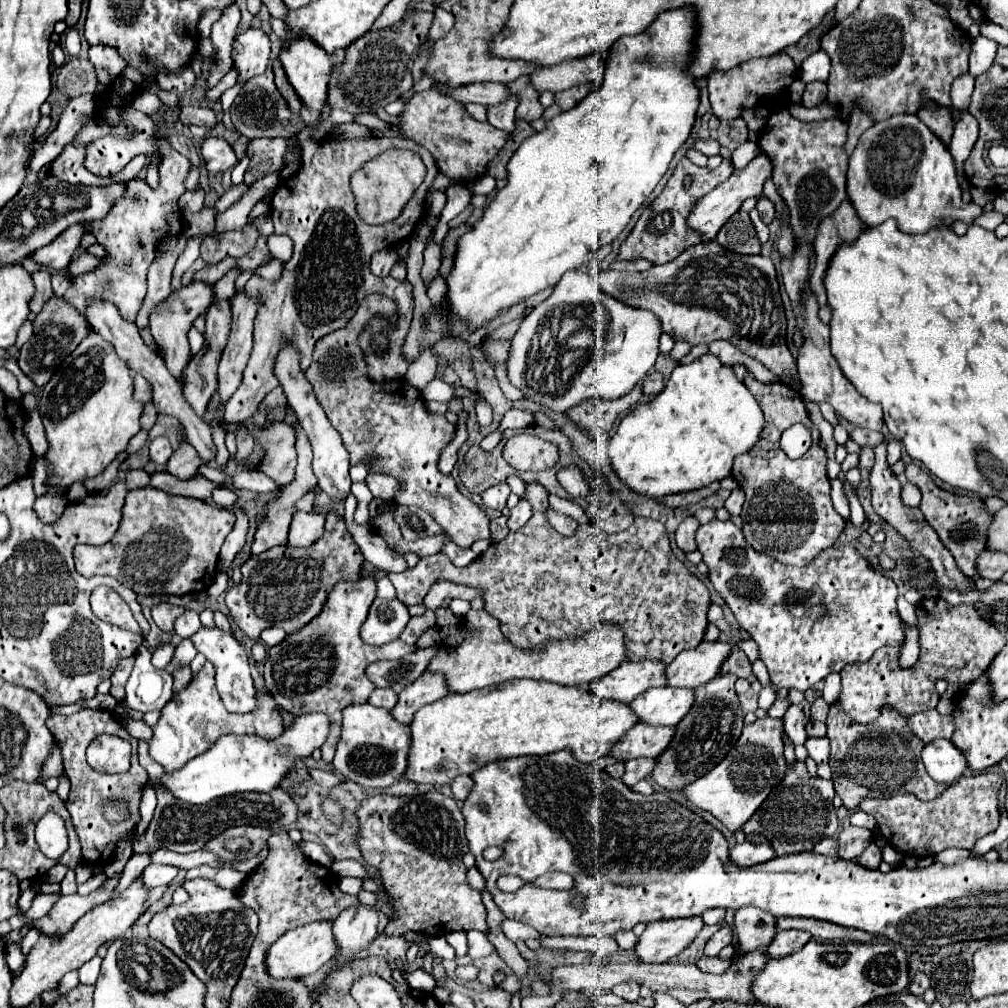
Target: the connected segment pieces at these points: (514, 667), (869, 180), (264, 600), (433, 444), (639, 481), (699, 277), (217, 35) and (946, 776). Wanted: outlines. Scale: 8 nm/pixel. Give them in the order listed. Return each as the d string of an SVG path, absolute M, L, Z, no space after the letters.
M469 609L465 623L475 627L477 633L471 635L459 647L445 647L429 663L429 671L439 671L447 677L449 689L455 693L467 693L473 689L491 687L509 679L545 679L561 685L589 685L595 679L611 673L619 663L627 659L627 645L623 639L623 629L617 623L597 623L595 629L587 631L583 637L561 639L545 643L533 649L517 649L499 631L499 621L483 611Z
M893 115L891 119L875 123L861 135L855 153L849 157L847 195L853 207L859 211L863 225L875 227L887 221L887 217L895 217L899 229L905 233L925 233L937 225L951 225L955 219L971 225L983 213L983 207L963 203L955 159L949 147L931 129L927 129L917 115Z
M333 515L333 525L327 523L323 537L311 547L279 545L263 555L251 555L241 565L241 583L229 587L225 603L235 623L253 641L259 641L259 633L267 627L281 627L287 633L293 633L321 611L327 593L337 581L357 579L361 575L361 563L363 555L347 531L345 521Z
M367 295L367 299L363 299L363 303L359 305L355 317L351 319L351 323L347 327L333 331L331 335L325 335L315 345L313 361L311 361L311 367L305 371L305 375L309 377L309 381L313 385L319 405L323 407L331 425L341 433L343 443L351 455L351 465L357 465L357 463L363 463L369 459L373 473L385 473L399 481L399 491L395 493L395 503L417 505L417 507L425 509L435 519L435 523L439 523L451 535L453 543L457 543L459 547L471 547L479 539L489 539L489 519L487 519L485 511L481 511L473 501L463 497L455 479L449 475L443 475L437 467L441 449L455 437L455 425L451 425L445 419L445 415L431 413L425 405L421 391L417 387L409 385L407 381L403 381L403 379L393 379L393 381L369 379L365 353L361 349L359 337L361 337L365 325L369 325L375 315L383 315L383 319L389 323L389 327L397 329L399 317L396 313L395 301L391 301L385 295Z
M713 353L709 355L701 355L699 359L695 359L693 363L689 365L677 365L671 373L671 379L667 381L665 389L655 397L651 399L649 403L643 403L639 405L637 409L633 409L621 423L619 423L619 431L615 433L615 437L609 441L609 457L611 457L611 465L613 469L617 471L617 475L625 481L625 485L639 493L639 495L645 495L645 497L661 497L661 495L669 495L669 493L683 493L683 491L693 491L693 489L701 489L701 487L707 487L711 485L713 481L721 481L723 477L731 475L731 463L737 455L743 455L747 451L751 451L751 447L755 447L755 443L759 441L759 435L765 427L765 417L761 413L761 407L757 403L757 399L751 395L751 391L743 385L743 381L739 381L735 377L735 371L731 365L725 365L721 363Z
M707 241L685 249L683 255L675 257L665 265L653 265L649 271L625 273L625 277L623 273L619 273L619 279L605 277L603 285L599 287L603 293L631 307L653 311L661 319L663 331L673 333L677 341L687 341L691 347L697 343L711 343L715 339L725 339L737 349L741 349L745 355L763 363L771 373L775 373L775 377L795 373L797 369L795 359L791 357L785 343L785 335L787 335L785 311L779 297L775 265L769 257L731 253L725 247L721 247L717 241Z
M231 3L223 15L219 17L217 23L213 23L211 29L211 41L215 47L215 65L211 67L209 73L209 87L217 85L219 79L233 67L233 59L231 59L231 49L233 49L233 41L235 41L235 33L237 33L237 25L241 21L241 11L237 3Z
M935 739L925 745L921 757L927 773L945 785L953 785L969 769L967 759L963 759L963 753L949 739Z

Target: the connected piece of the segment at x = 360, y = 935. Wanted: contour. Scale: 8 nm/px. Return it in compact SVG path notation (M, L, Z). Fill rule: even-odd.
M357 903L341 911L333 923L333 935L341 945L339 957L351 957L377 937L379 911Z

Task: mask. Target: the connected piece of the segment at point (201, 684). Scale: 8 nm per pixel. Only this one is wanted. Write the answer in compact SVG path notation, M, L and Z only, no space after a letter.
M205 663L203 669L199 671L199 675L189 683L189 687L185 691L181 691L177 697L173 697L161 709L161 719L153 727L153 737L149 741L149 753L159 765L163 765L165 773L179 771L179 767L183 767L183 763L187 763L189 759L203 753L219 735L255 733L265 739L273 739L273 737L281 735L281 731L283 731L283 717L267 689L261 691L261 707L257 707L255 711L243 713L243 715L231 715L223 707L223 701L217 693L213 665Z

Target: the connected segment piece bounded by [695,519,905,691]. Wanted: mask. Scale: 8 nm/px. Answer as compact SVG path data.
M711 519L697 529L695 539L697 549L709 567L713 587L725 599L739 625L757 641L759 657L767 665L773 685L807 691L829 673L841 671L849 663L867 661L879 647L899 645L905 639L901 617L897 613L897 585L889 575L877 571L867 559L863 559L853 545L831 545L809 565L787 567L751 549L733 521Z

